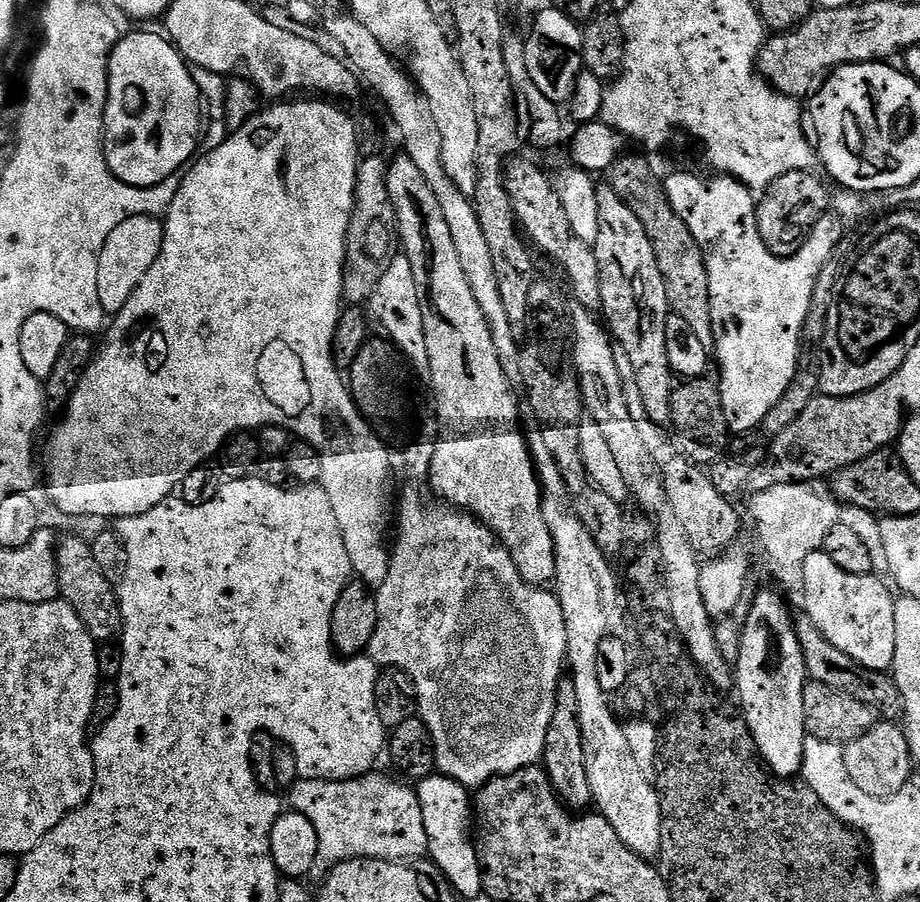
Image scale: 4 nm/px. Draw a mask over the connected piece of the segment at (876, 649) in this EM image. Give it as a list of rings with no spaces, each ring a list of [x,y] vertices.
[[[823,550],[810,553],[804,562],[803,611],[814,622],[814,626],[818,626],[818,630],[830,643],[838,646],[838,650],[842,650],[842,654],[854,658],[862,667],[879,672],[888,672],[894,662],[894,606],[896,605],[896,596],[893,593],[888,593],[888,588],[883,582],[885,582],[883,579],[877,578],[875,575],[859,576],[838,570],[838,566],[834,566],[834,562],[830,562],[830,558]]]

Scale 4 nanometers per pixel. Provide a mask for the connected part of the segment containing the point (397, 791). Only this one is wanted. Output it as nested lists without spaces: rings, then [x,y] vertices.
[[[373,770],[353,780],[301,778],[287,789],[291,811],[310,818],[310,826],[314,826],[318,833],[318,858],[312,867],[311,879],[323,881],[332,871],[333,864],[347,860],[367,858],[411,862],[427,853],[428,824],[423,821],[415,787],[378,773]]]

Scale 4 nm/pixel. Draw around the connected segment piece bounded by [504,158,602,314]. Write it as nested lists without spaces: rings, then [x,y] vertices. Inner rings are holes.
[[[512,158],[507,161],[504,185],[506,194],[510,194],[510,202],[514,206],[516,223],[520,225],[521,233],[527,237],[537,253],[545,252],[564,271],[564,276],[568,279],[567,291],[570,296],[572,291],[575,303],[593,314],[599,313],[602,286],[598,278],[598,258],[593,245],[582,243],[574,230],[570,230],[570,221],[566,218],[566,210],[553,179],[549,179],[534,161],[520,159]]]

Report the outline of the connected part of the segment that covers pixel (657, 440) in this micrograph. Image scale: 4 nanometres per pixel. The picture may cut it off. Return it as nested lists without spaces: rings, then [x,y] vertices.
[[[619,346],[614,347],[614,362],[624,383],[630,418],[638,422],[638,435],[642,438],[650,458],[654,458],[654,466],[658,466],[662,474],[668,501],[678,522],[682,522],[682,530],[686,530],[689,544],[701,557],[711,558],[720,555],[739,541],[736,539],[740,536],[740,516],[732,505],[735,503],[729,497],[718,494],[711,475],[706,474],[703,467],[693,464],[680,451],[679,443],[674,442],[673,437],[661,425],[648,420],[646,406],[642,406],[642,394],[638,394],[638,382],[634,382],[634,366],[630,366],[630,358]]]

